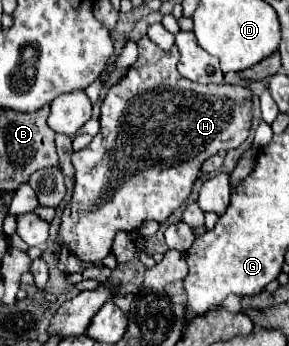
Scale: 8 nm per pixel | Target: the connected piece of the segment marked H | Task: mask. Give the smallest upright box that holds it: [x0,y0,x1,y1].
[56,36,250,264]

